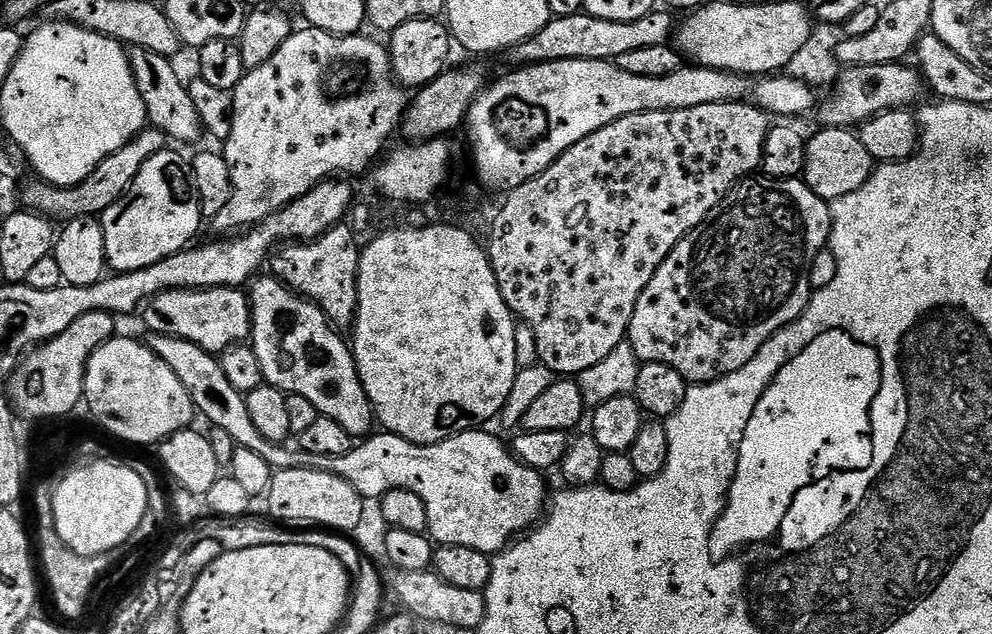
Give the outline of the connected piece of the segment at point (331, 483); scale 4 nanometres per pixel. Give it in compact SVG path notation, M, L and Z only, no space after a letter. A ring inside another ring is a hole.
M291 468L276 472L272 478L272 484L267 490L266 501L268 500L268 512L273 521L292 522L288 520L301 520L304 526L319 526L324 530L335 530L340 534L352 534L352 531L364 520L365 497L350 486L342 478L338 478L332 472L323 472L322 470L310 470L309 468Z

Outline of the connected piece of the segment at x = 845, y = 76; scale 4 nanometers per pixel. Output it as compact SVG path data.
M907 63L883 64L882 66L858 66L857 68L844 68L836 77L834 87L831 89L832 97L821 103L818 108L820 112L820 124L826 128L852 128L859 126L880 112L891 112L893 108L907 109L920 96L922 89L922 77L915 67L907 68Z

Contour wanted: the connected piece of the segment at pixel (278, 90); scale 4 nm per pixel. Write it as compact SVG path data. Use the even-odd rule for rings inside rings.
M304 26L304 29L293 31L282 46L278 46L278 54L270 58L257 68L250 68L245 71L240 85L232 93L232 105L234 106L234 126L230 130L230 138L223 141L222 154L230 166L230 198L222 210L218 210L216 216L211 217L210 224L216 234L236 234L241 230L247 230L253 224L260 224L267 216L272 216L278 210L282 210L290 202L302 198L302 194L309 192L315 184L323 184L326 180L339 177L340 172L364 172L380 156L380 151L388 144L388 139L401 127L405 111L410 103L410 96L392 73L392 58L387 47L384 48L376 40L371 40L365 34L355 36L335 36L326 34L322 30L311 26Z

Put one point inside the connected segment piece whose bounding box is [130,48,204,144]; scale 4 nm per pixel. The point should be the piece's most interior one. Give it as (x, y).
(170, 109)

